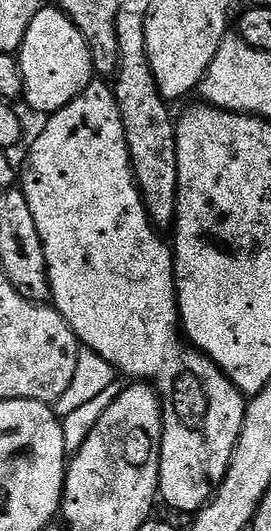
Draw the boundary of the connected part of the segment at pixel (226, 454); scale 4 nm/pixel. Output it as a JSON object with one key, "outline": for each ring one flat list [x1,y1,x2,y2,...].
{"outline":[[101,79,90,81,89,86,81,92,79,97,67,103,67,107,52,114,46,121,49,122,42,127,41,134,34,139,33,146,29,149,29,158,25,161,25,173,23,169,19,177,19,188,27,195,27,203,31,203,31,215,35,215,35,227,39,227,39,235,43,239,45,258,49,264,49,291,52,304,61,312,63,319,67,319,78,342,88,352,90,349,91,352,98,353,107,364,114,365,121,373,126,373,129,379,136,379,141,383,152,383,155,386,157,396,161,398,161,460,157,462,159,497,162,502,165,500,171,508,178,509,181,513,196,514,213,498,218,485,227,475,227,467,231,463,233,452,239,443,239,435,243,431,246,394,239,392,228,375,207,354,200,353,198,349,188,344,183,336,177,316,177,288,173,282,173,251,168,240,161,241,160,235,157,234,160,232,149,220,145,202,141,200,141,190,137,187,137,178,133,176,133,165,129,162,129,144,125,138,125,128,117,106,114,86]]}

